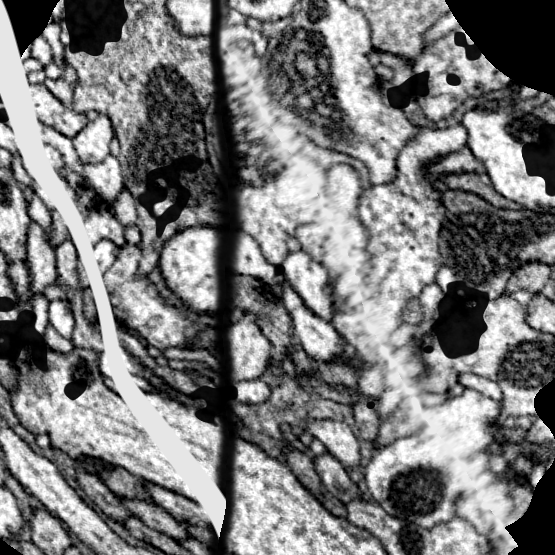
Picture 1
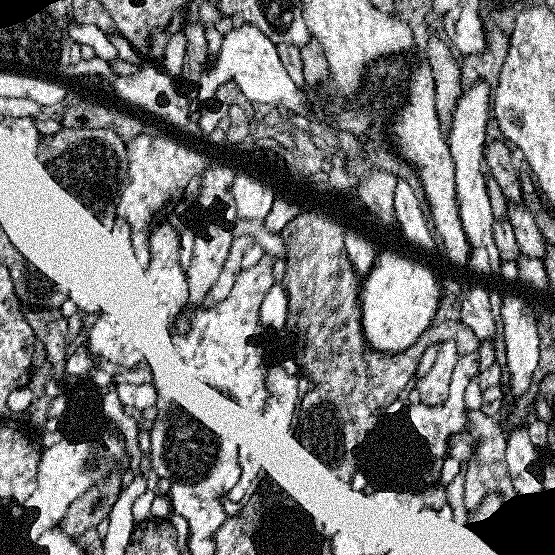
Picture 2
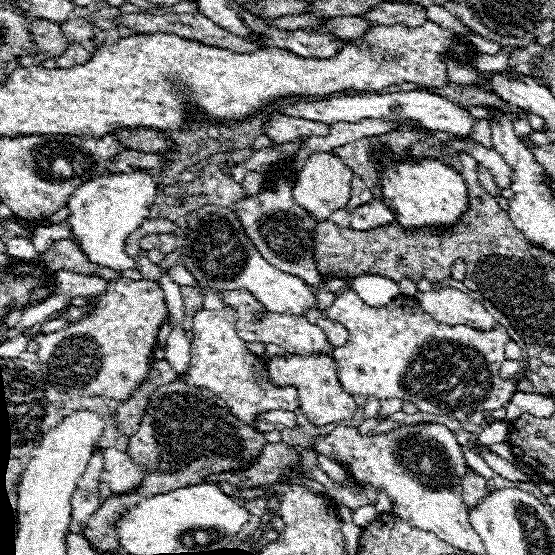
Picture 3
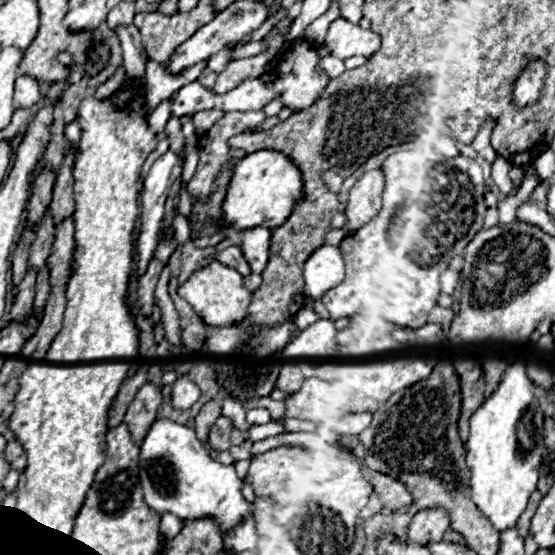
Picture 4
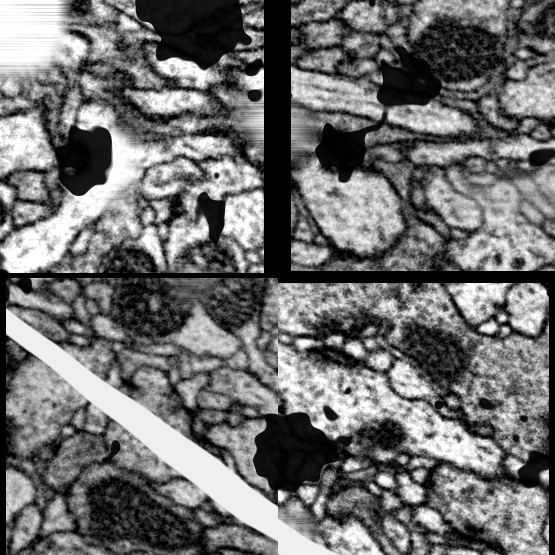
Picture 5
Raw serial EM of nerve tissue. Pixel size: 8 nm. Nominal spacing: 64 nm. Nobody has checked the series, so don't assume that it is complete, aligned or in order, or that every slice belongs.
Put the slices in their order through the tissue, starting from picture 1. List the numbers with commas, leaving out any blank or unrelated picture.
1, 4, 3, 2, 5

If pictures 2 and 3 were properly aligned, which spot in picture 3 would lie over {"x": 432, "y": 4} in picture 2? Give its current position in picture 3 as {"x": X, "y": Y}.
{"x": 117, "y": 13}

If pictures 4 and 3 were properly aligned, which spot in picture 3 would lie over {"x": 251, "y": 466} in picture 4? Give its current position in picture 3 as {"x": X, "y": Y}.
{"x": 132, "y": 280}

